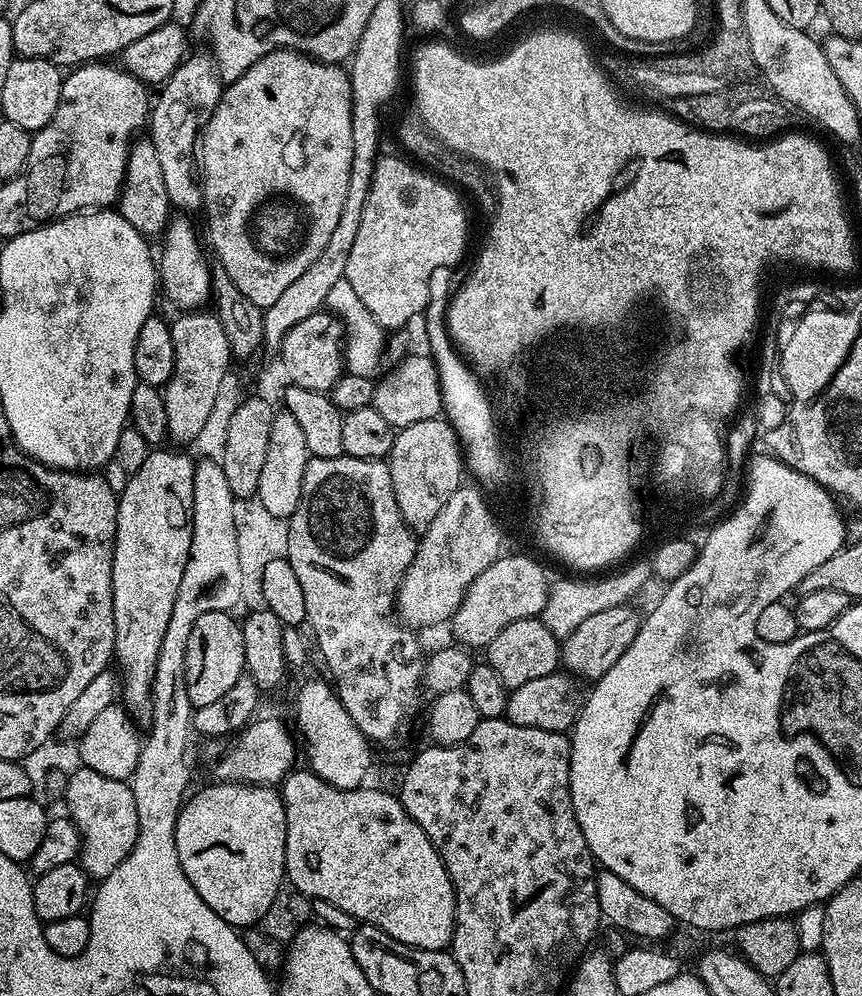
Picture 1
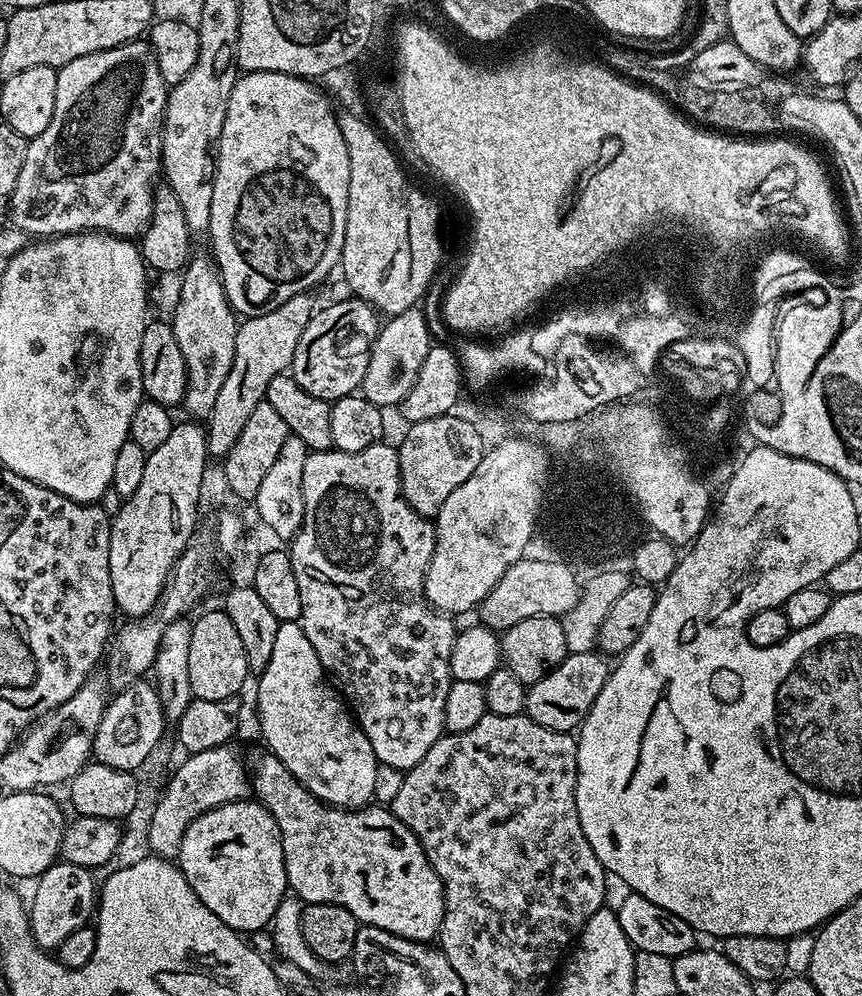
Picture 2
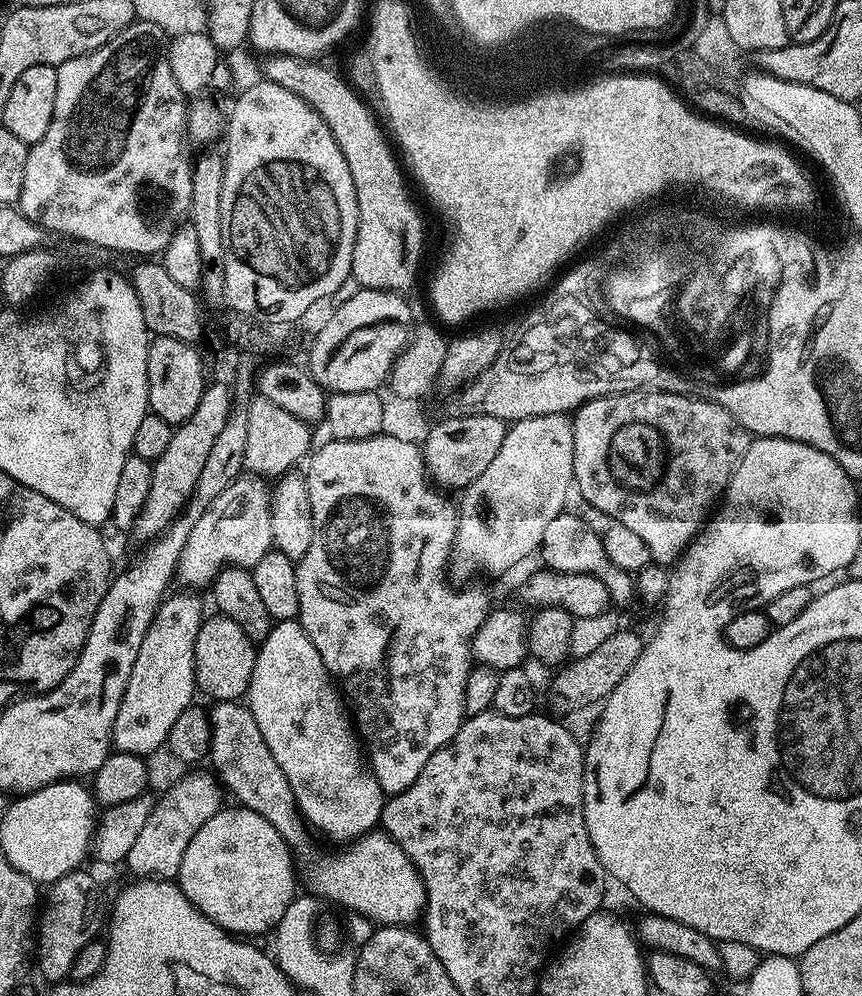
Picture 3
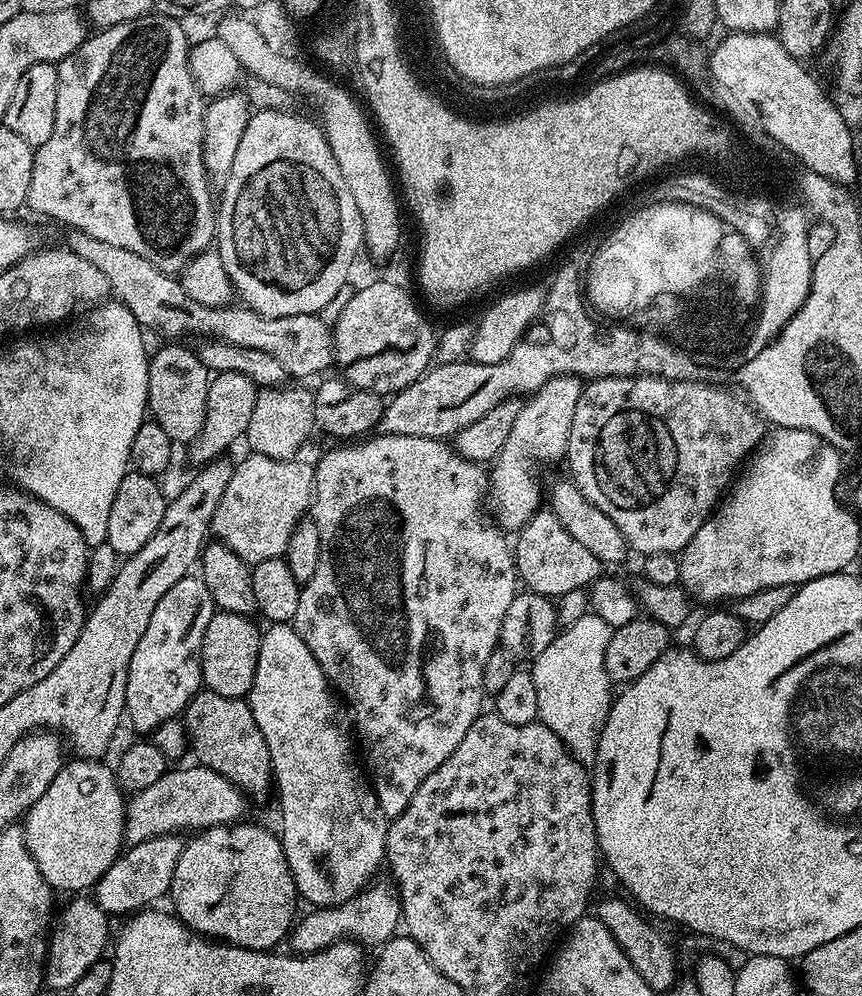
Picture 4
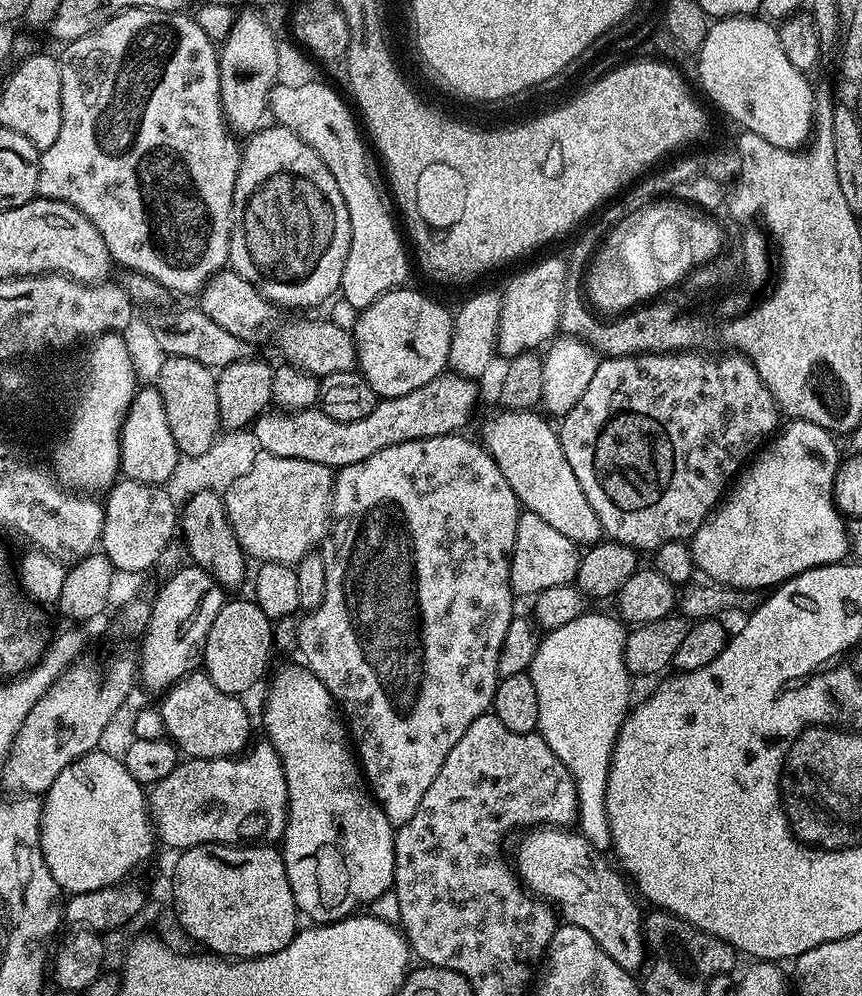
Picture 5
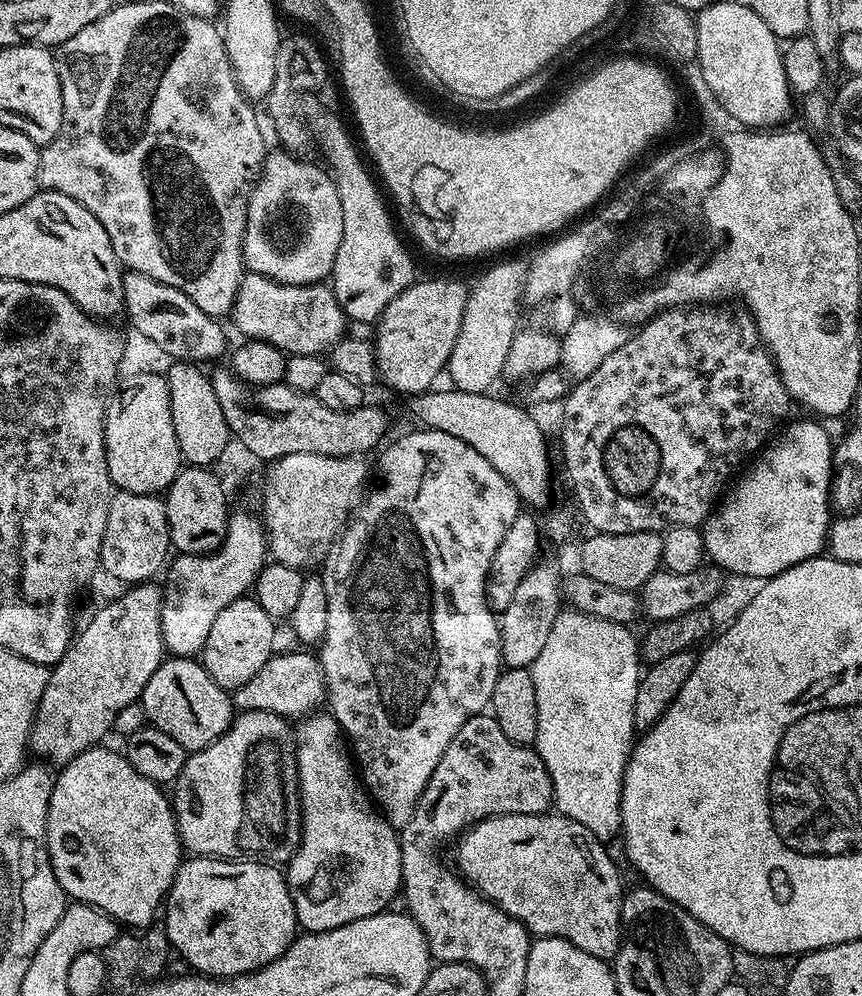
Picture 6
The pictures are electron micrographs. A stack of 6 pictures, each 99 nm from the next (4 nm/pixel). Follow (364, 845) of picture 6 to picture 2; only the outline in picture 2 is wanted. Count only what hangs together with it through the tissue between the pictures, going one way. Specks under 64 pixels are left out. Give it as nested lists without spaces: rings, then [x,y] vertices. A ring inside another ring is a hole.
[[[285,620],[280,623],[274,638],[274,651],[270,653],[270,663],[266,670],[259,672],[257,680],[260,681],[256,684],[256,712],[260,715],[260,732],[268,743],[267,751],[276,756],[278,762],[282,762],[282,766],[286,766],[286,770],[290,770],[290,774],[294,774],[294,778],[298,778],[298,782],[302,782],[302,786],[306,786],[306,790],[322,802],[349,810],[371,805],[372,795],[376,792],[378,769],[374,746],[370,746],[370,738],[366,738],[347,703],[326,679],[318,654],[314,654],[314,646],[310,646],[310,638],[306,638],[299,622]]]

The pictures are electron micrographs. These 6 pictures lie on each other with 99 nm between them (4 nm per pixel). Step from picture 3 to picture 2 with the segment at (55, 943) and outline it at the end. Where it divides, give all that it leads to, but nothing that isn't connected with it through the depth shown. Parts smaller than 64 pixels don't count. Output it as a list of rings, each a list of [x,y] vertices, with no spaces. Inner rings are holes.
[[[57,862],[35,877],[36,889],[32,892],[32,904],[27,905],[28,929],[39,948],[55,950],[60,947],[74,930],[89,927],[98,908],[98,880],[82,866]]]

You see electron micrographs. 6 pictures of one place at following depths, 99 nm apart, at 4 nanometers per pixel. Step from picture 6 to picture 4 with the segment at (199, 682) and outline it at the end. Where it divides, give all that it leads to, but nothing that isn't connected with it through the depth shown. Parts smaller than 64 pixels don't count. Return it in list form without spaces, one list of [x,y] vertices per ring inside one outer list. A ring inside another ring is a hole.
[[[207,690],[197,692],[182,713],[184,725],[188,727],[190,752],[197,756],[205,768],[213,768],[226,778],[245,797],[264,796],[274,788],[270,750],[266,750],[266,738],[254,722],[247,699],[226,698]]]

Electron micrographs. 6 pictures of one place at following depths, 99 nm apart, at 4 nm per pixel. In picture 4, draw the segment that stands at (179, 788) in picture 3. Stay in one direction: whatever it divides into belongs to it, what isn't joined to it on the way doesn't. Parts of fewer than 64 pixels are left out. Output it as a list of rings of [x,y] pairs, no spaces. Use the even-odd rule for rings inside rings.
[[[180,834],[158,836],[146,842],[131,845],[118,859],[102,874],[102,878],[94,885],[94,899],[98,906],[109,917],[127,917],[141,910],[147,909],[155,900],[160,900],[169,895],[172,890],[174,866],[182,854],[185,837]]]

